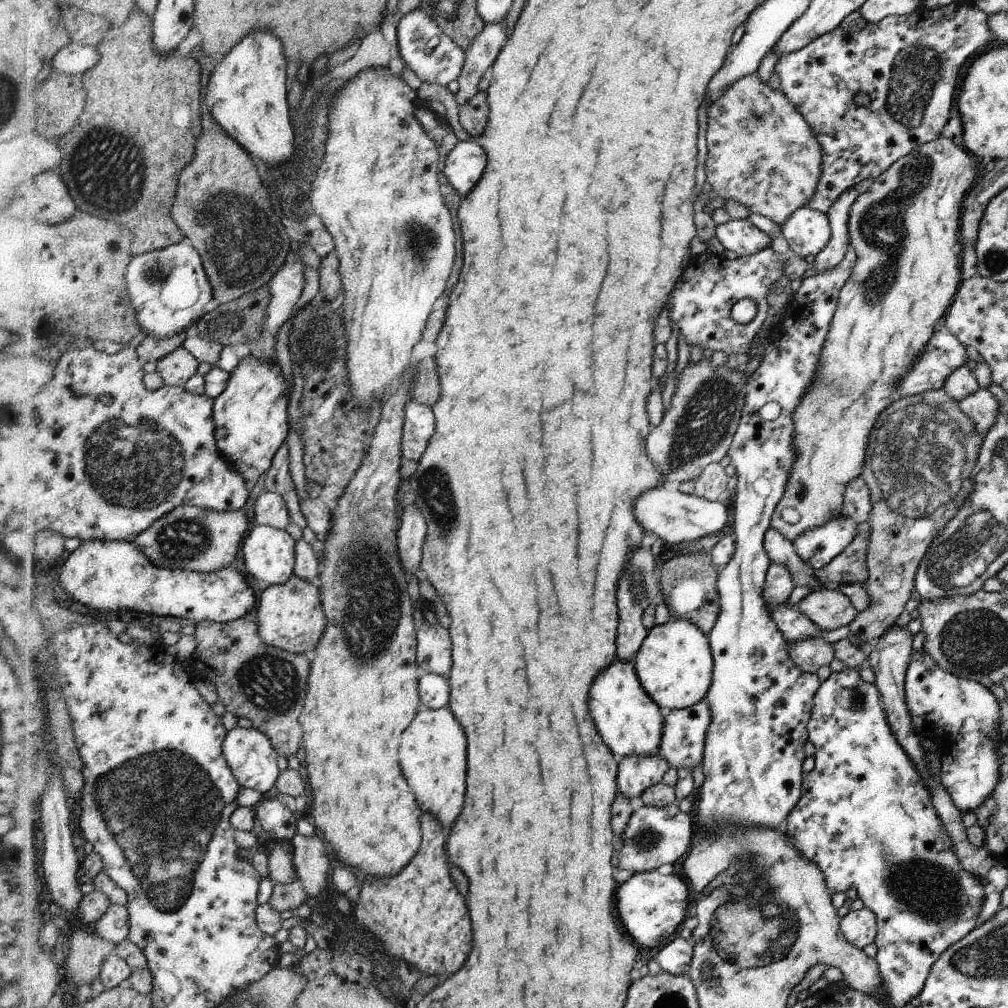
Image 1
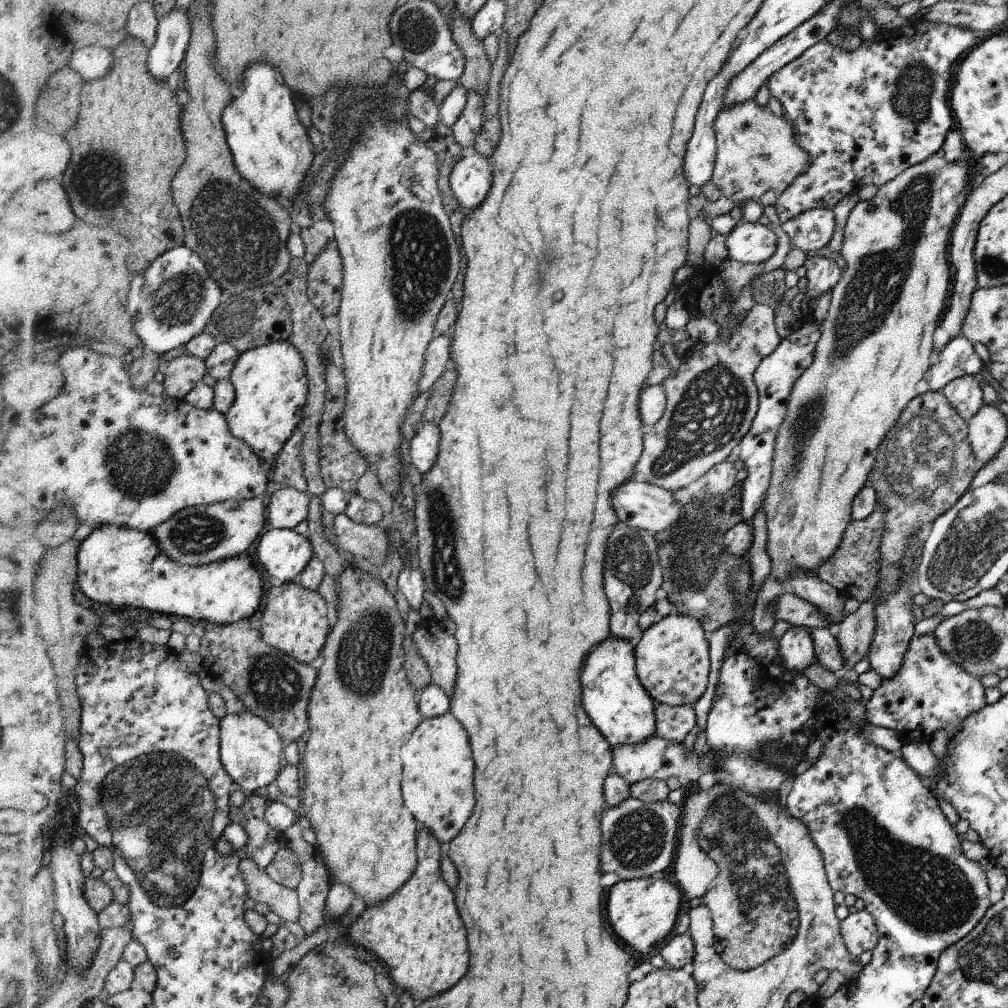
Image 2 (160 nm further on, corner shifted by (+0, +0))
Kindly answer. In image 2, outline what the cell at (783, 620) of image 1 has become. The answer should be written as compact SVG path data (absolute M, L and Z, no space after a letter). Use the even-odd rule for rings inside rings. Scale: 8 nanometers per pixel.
M808 628L787 630L779 641L778 650L788 671L802 673L816 662L816 650Z

